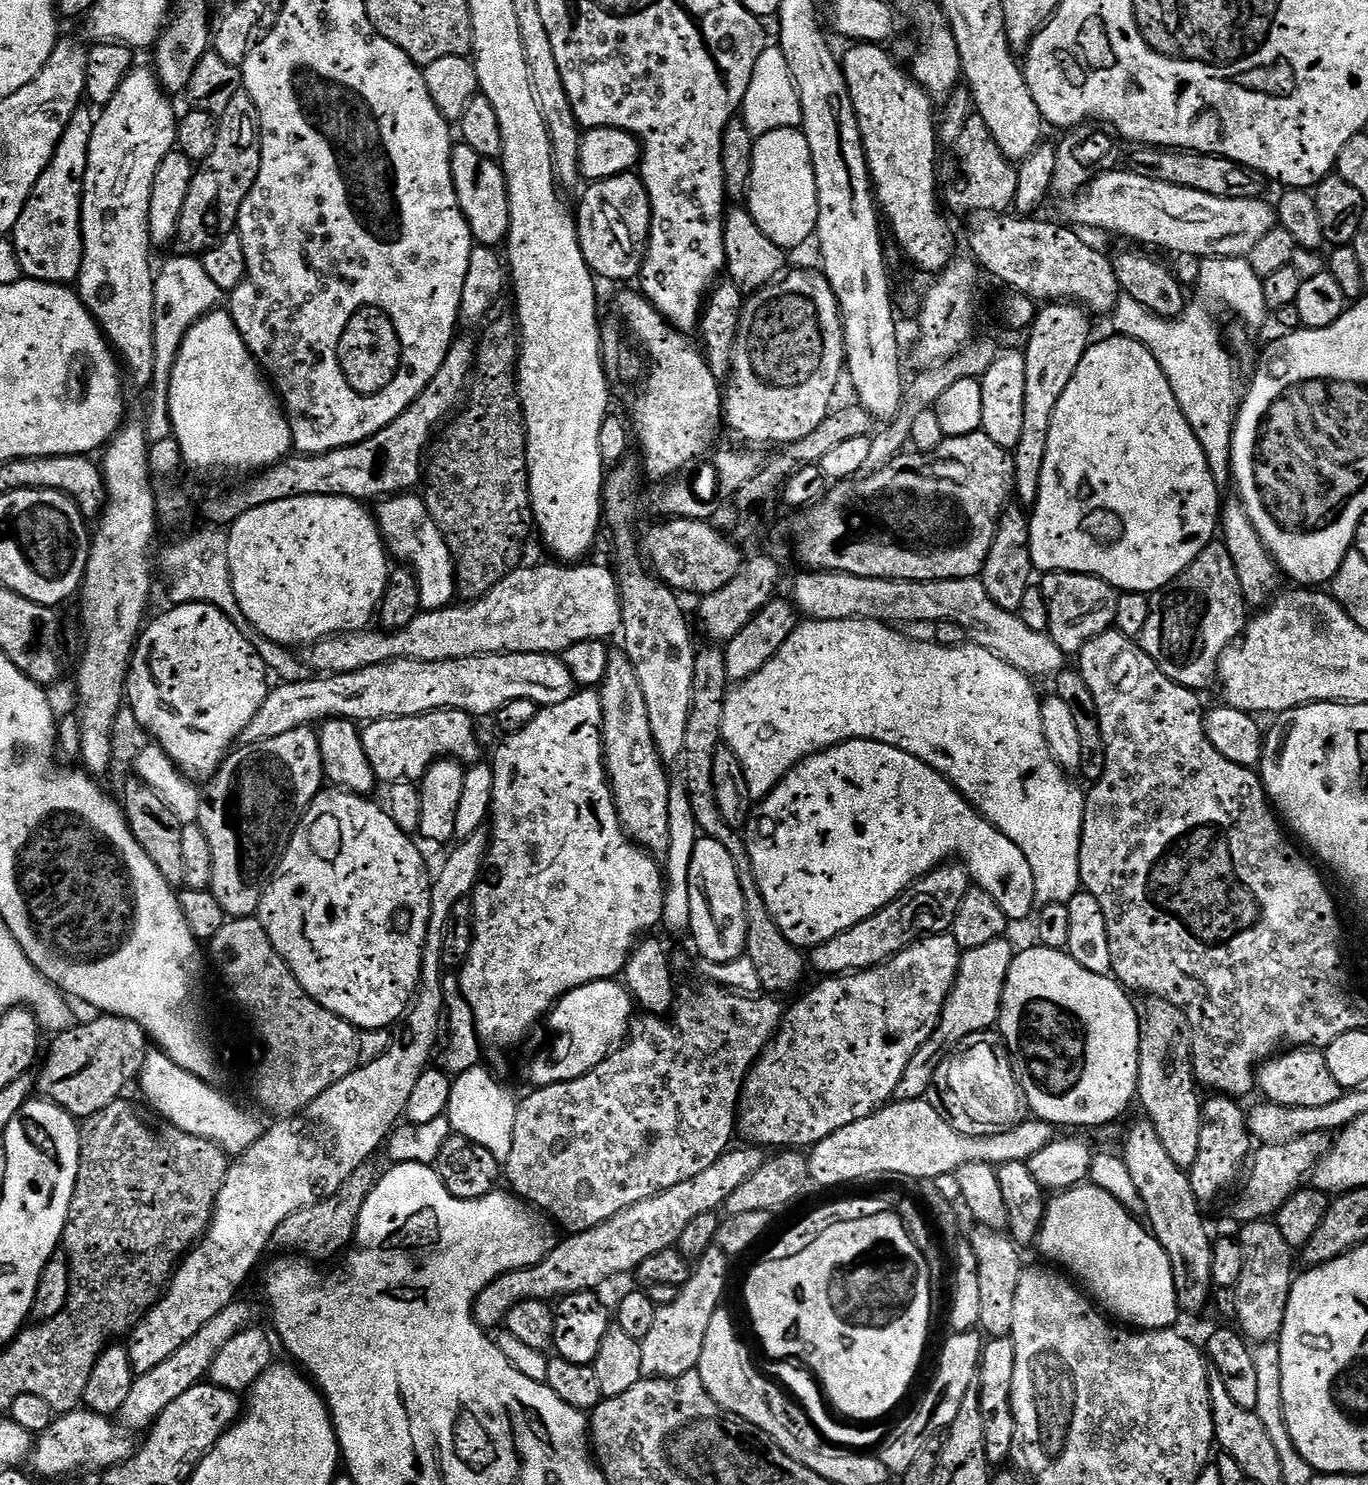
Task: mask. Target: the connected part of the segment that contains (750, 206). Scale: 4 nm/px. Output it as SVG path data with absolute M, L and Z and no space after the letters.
M800 128L768 132L752 145L752 176L748 179L746 207L757 226L782 249L811 241L818 222L818 190L810 146Z

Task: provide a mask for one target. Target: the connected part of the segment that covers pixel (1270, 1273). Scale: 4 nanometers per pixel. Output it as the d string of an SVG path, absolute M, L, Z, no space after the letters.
M1275 1222L1245 1224L1239 1231L1240 1249L1244 1252L1244 1269L1234 1289L1236 1316L1240 1319L1238 1328L1249 1341L1256 1340L1257 1345L1262 1345L1275 1341L1282 1330L1282 1322L1286 1318L1286 1302L1290 1298L1294 1279L1294 1250L1288 1245L1286 1238L1282 1238L1282 1230L1278 1230Z

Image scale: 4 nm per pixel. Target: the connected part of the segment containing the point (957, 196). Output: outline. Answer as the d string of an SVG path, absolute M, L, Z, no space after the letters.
M974 114L965 122L962 134L958 134L950 146L950 152L956 165L953 166L948 181L945 184L943 181L942 184L942 200L949 213L957 212L964 217L969 214L1004 214L1015 205L1018 190L1017 165L1002 154L980 115Z

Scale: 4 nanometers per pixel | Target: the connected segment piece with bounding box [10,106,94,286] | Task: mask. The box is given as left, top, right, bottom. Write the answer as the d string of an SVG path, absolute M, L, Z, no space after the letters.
M81 106L72 113L72 121L64 127L62 138L46 166L46 170L38 178L18 222L10 233L10 243L16 249L16 257L20 263L20 271L27 279L40 280L43 284L72 286L79 281L84 257L84 235L80 225L80 211L84 201L84 179L88 165L88 151L92 137L93 113Z

